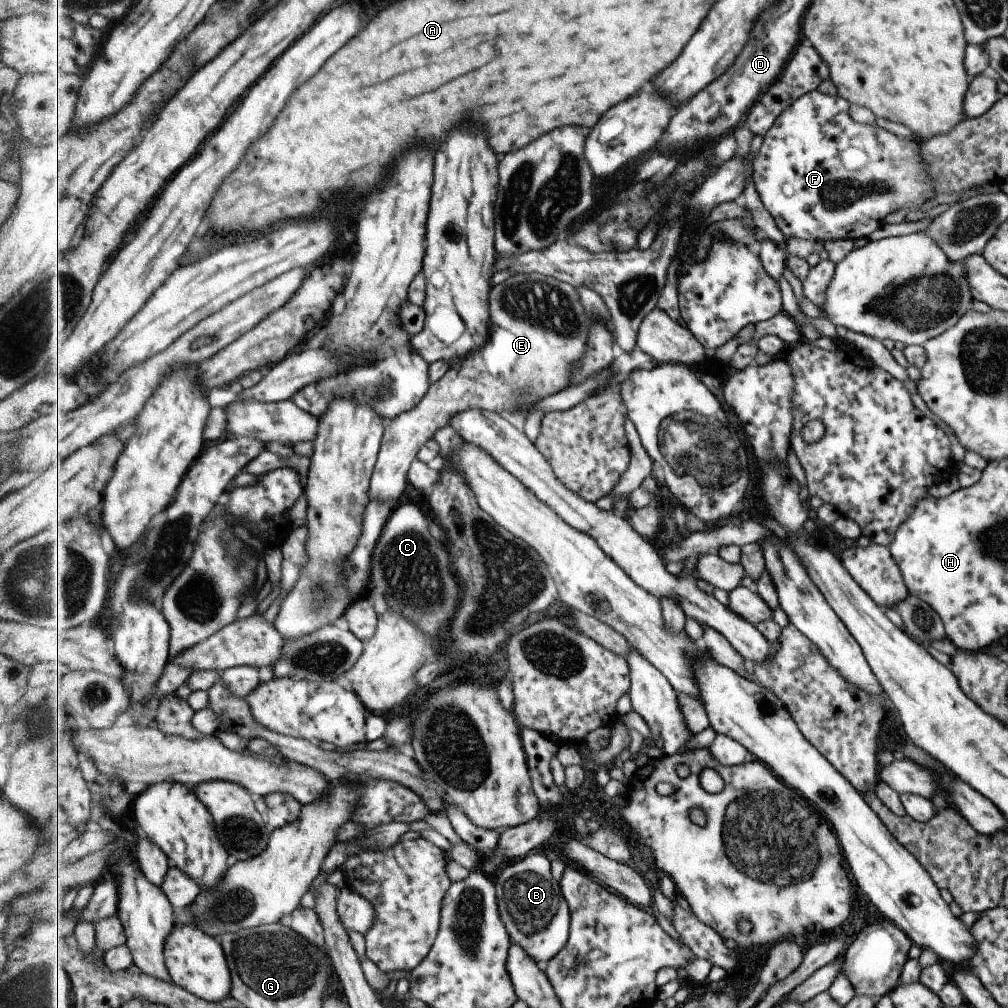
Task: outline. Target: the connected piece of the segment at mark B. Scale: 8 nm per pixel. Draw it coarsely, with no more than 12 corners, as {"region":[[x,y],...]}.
{"region":[[537,850],[496,879],[510,940],[540,964],[572,924],[560,880]]}

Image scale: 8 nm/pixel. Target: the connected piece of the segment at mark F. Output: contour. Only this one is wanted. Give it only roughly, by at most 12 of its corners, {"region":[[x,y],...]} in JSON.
{"region":[[838,95],[752,158],[787,238],[867,239],[933,197],[919,142]]}

